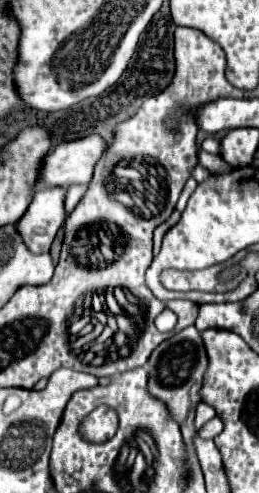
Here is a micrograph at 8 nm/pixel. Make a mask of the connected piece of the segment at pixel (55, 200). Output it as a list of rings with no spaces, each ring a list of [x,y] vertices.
[[[39,189],[35,191],[31,205],[17,223],[17,233],[21,233],[27,249],[31,253],[47,253],[55,233],[63,225],[65,189]]]

